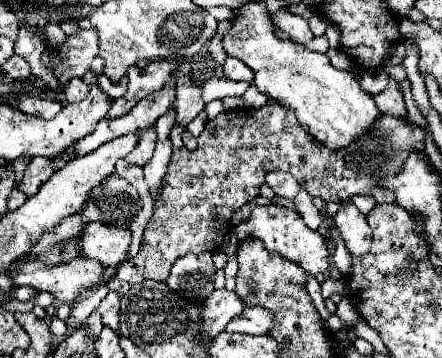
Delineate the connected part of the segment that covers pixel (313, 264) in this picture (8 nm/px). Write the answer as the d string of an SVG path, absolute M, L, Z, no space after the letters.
M266 205L266 207L256 207L252 211L252 217L244 223L240 223L236 237L240 241L248 239L248 237L256 237L262 239L266 249L280 253L284 257L288 257L290 261L298 263L306 273L310 275L318 275L318 273L328 273L330 269L330 259L328 259L328 249L324 245L324 237L318 231L312 231L304 225L302 217L292 211L292 209L284 209L284 207L276 207L276 205Z

